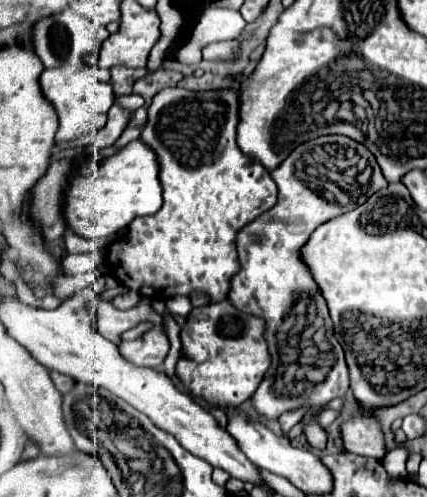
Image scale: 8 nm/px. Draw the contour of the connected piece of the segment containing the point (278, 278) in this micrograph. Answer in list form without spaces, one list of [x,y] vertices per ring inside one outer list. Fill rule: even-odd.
[[[298,148],[272,170],[272,180],[278,184],[278,204],[268,212],[260,214],[256,220],[240,228],[236,234],[236,252],[240,272],[232,276],[228,300],[240,312],[250,312],[260,316],[266,324],[264,338],[270,350],[270,368],[264,380],[258,384],[256,392],[250,396],[258,414],[268,420],[278,420],[280,414],[288,410],[306,408],[302,418],[304,436],[310,446],[322,450],[328,442],[328,432],[318,424],[318,414],[332,398],[342,398],[350,390],[350,374],[344,360],[340,342],[334,336],[332,320],[328,316],[326,302],[312,280],[308,268],[298,258],[298,248],[308,240],[308,236],[326,220],[340,216],[350,206],[338,206],[324,200],[318,192],[302,184],[294,170],[298,160]],[[304,292],[304,336],[284,334],[284,322],[290,316],[298,296]]]

